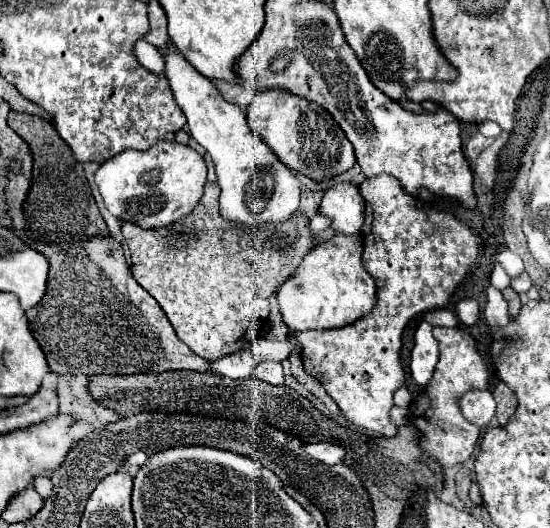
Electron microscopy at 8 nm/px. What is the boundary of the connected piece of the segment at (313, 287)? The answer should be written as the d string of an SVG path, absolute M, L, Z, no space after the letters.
M333 235L329 241L315 245L277 289L277 301L285 325L299 331L329 331L357 321L375 305L375 281L361 265L361 237L359 235Z

